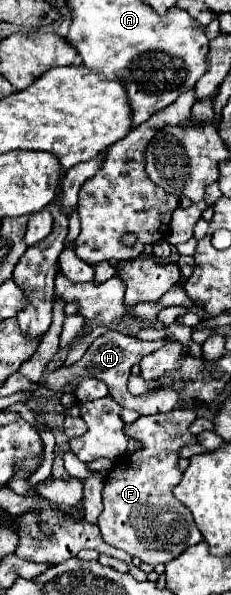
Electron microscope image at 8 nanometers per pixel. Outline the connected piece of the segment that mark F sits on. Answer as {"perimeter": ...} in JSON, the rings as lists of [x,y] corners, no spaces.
{"perimeter":[[[175,408],[167,414],[141,416],[133,424],[127,424],[123,430],[127,438],[137,440],[137,450],[119,456],[105,480],[105,508],[97,522],[103,540],[151,566],[167,564],[203,540],[189,508],[173,496],[173,486],[181,482],[181,470],[177,466],[179,450],[197,442],[197,436],[189,432],[195,418],[195,408]]]}

